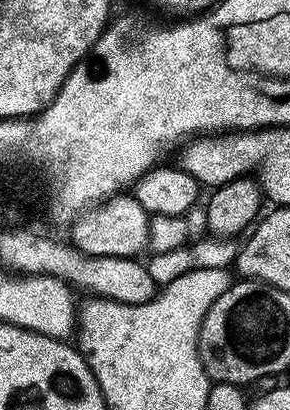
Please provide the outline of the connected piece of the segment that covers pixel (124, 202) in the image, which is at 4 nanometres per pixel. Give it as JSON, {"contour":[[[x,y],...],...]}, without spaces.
{"contour":[[[121,193],[79,212],[70,224],[72,230],[70,242],[84,255],[135,259],[143,256],[144,250],[146,252],[149,250],[149,222],[150,215],[144,211],[134,195]]]}

